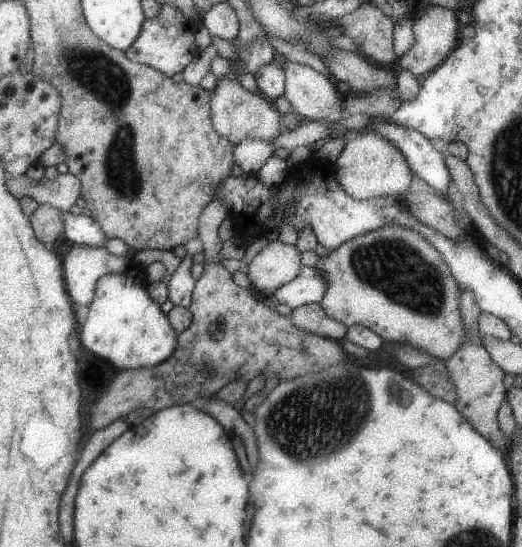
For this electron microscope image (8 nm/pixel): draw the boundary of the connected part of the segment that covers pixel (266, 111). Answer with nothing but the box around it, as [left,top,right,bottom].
[212,76,285,145]

